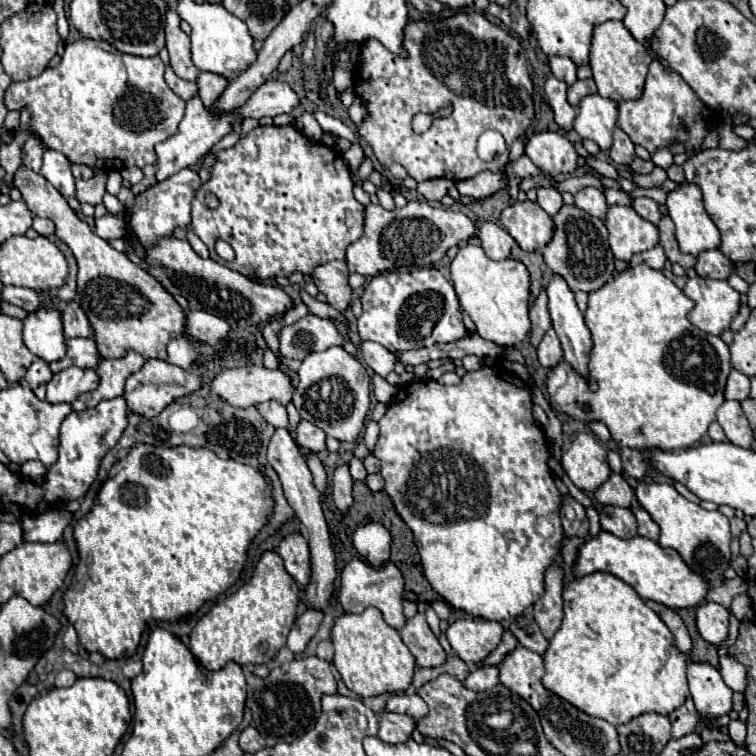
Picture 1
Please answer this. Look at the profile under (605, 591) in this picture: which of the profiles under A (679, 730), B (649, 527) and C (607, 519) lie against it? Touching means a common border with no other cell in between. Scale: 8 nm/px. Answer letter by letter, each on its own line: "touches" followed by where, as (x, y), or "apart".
A: touches (679, 705)
B: apart
C: apart

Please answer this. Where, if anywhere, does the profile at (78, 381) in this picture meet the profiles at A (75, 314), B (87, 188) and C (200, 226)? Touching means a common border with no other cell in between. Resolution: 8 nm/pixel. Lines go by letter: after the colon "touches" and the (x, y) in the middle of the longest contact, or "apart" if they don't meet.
A: apart
B: apart
C: apart

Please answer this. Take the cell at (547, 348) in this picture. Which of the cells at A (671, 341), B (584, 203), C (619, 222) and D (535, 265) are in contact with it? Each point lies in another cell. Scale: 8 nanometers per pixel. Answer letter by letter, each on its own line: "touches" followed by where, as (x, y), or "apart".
A: touches (555, 363)
B: apart
C: apart
D: apart

